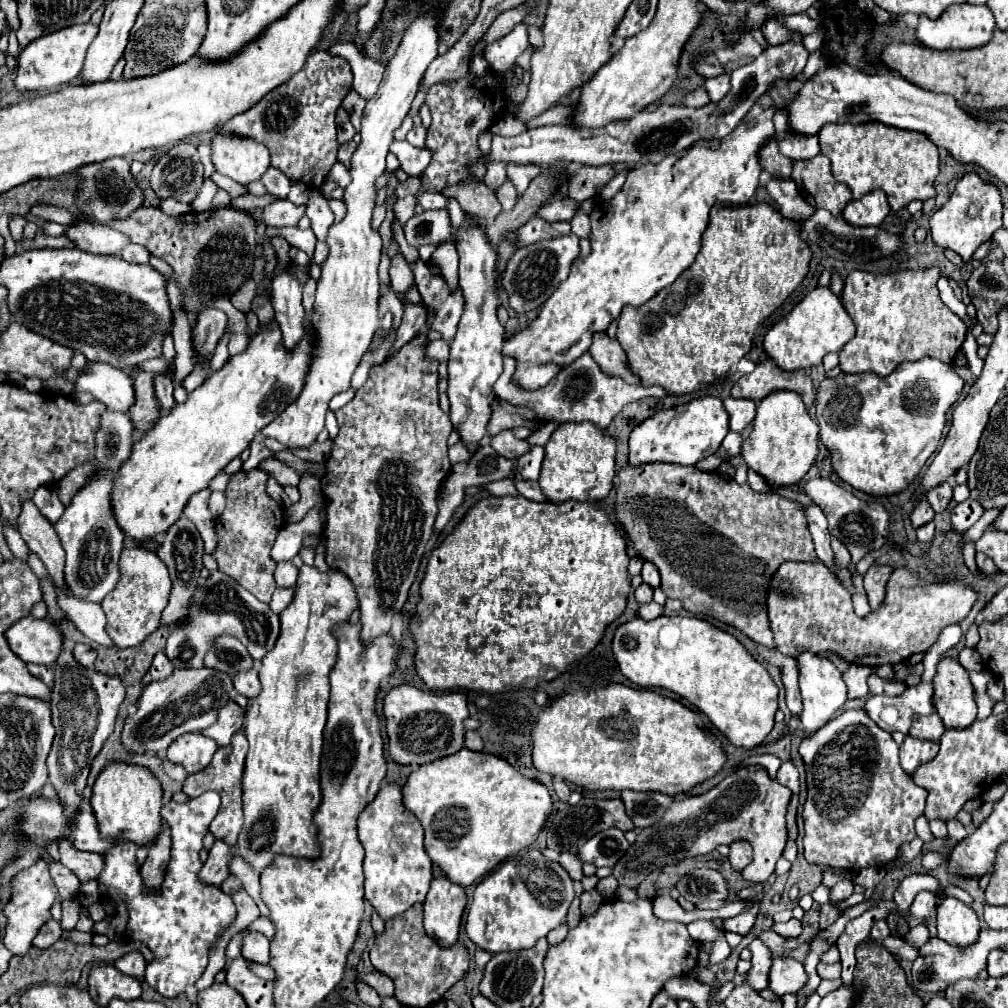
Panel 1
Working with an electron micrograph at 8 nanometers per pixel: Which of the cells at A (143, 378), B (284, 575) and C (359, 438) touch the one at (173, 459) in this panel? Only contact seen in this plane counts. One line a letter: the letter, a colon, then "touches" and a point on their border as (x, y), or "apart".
A: touches (155, 421)
B: apart
C: apart

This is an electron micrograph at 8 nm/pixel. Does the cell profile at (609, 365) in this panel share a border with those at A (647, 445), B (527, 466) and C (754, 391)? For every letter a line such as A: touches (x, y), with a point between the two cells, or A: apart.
A: apart
B: apart
C: apart

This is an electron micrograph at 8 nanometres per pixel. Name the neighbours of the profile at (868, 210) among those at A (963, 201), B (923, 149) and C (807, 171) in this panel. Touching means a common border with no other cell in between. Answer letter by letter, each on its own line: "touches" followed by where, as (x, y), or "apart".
A: apart
B: touches (876, 189)
C: touches (844, 206)

